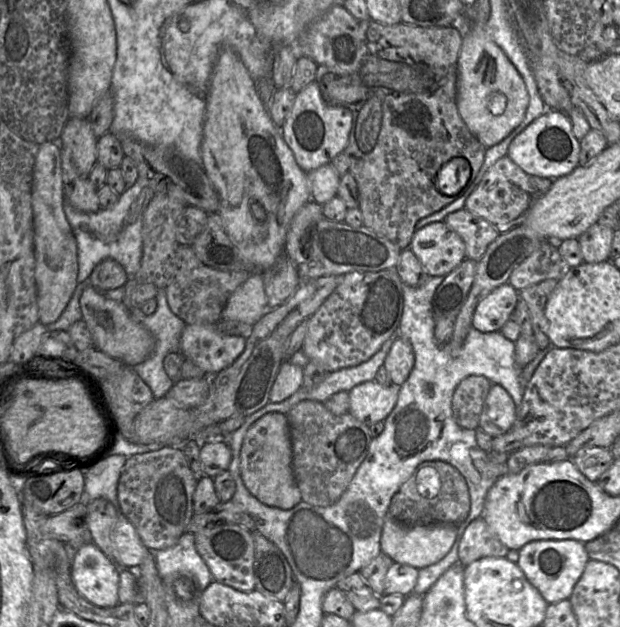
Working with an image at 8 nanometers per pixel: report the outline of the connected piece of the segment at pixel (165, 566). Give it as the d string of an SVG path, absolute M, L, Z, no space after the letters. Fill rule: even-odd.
M185 532L175 545L153 552L161 579L174 573L192 575L203 592L215 581L196 549L193 533Z

